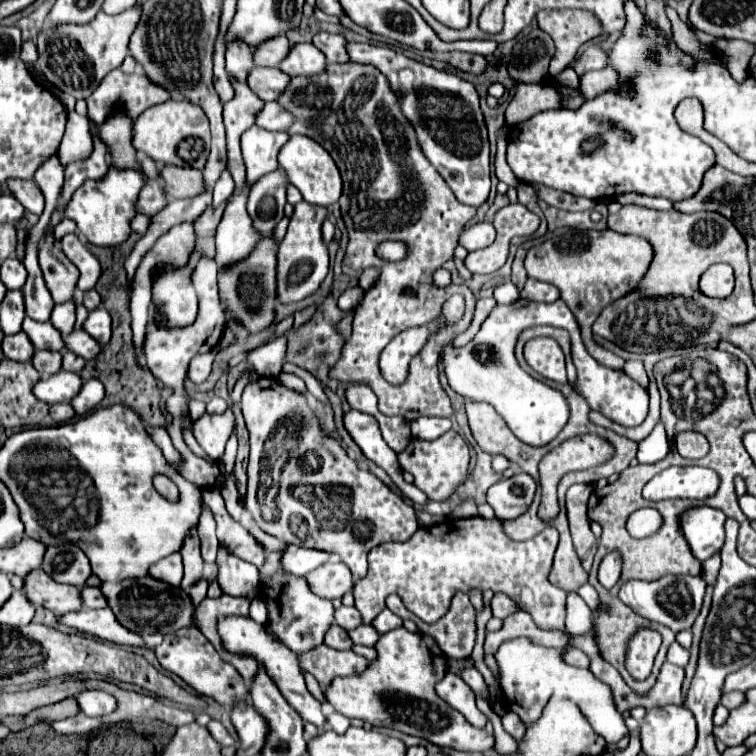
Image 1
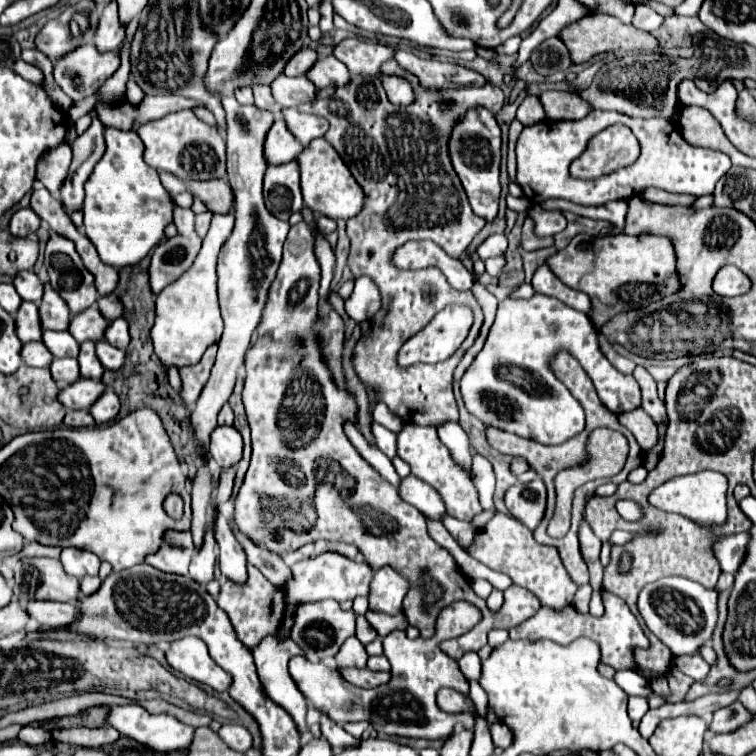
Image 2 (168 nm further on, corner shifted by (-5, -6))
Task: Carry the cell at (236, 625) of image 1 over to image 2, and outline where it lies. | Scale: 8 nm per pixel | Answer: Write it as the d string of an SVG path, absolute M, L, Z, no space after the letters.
M325 714L321 716L322 736L331 744L334 755L338 755L347 750L349 746L359 746L361 740L357 740L355 736L351 736L349 732L345 732L339 724L335 724L333 720L329 720Z

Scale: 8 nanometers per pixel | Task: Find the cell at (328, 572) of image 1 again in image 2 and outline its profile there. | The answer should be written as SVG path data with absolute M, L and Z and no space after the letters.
M323 552L309 560L297 562L291 566L293 580L287 584L287 602L289 604L305 604L305 602L319 602L325 598L333 598L337 602L353 600L357 596L369 594L369 584L373 578L373 570L367 562L349 560L337 552Z

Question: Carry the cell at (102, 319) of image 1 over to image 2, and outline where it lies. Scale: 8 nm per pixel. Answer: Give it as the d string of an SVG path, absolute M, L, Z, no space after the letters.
M117 318L117 320L113 320L113 322L109 324L107 332L105 332L105 340L107 340L109 344L113 344L113 346L125 350L127 344L129 344L127 328L129 328L129 324L127 324L125 318Z

